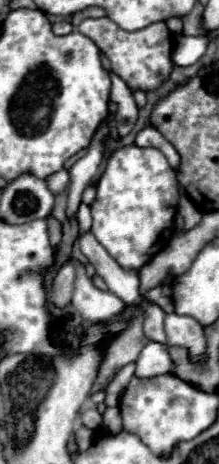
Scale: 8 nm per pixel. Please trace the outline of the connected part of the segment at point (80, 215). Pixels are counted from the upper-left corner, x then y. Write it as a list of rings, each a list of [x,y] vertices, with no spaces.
[[[80,202],[78,212],[76,212],[76,218],[78,218],[80,232],[88,232],[90,230],[90,224],[92,224],[92,216],[90,216],[90,208],[84,202]]]

